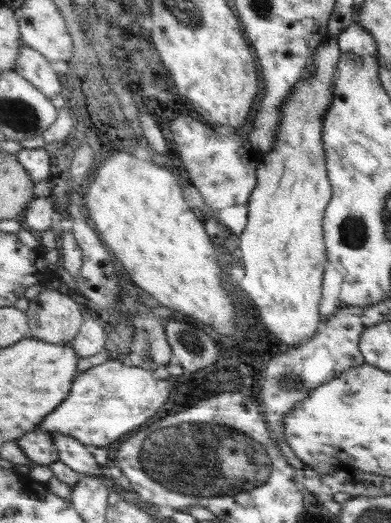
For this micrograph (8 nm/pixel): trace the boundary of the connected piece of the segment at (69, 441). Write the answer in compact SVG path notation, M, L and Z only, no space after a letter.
M48 431L48 433L52 435L54 445L58 447L62 463L66 463L68 467L72 467L80 475L88 473L88 475L98 475L100 477L98 465L92 459L90 449L86 445L82 445L80 439L72 437L72 435L66 435L66 433L60 433L60 431Z

